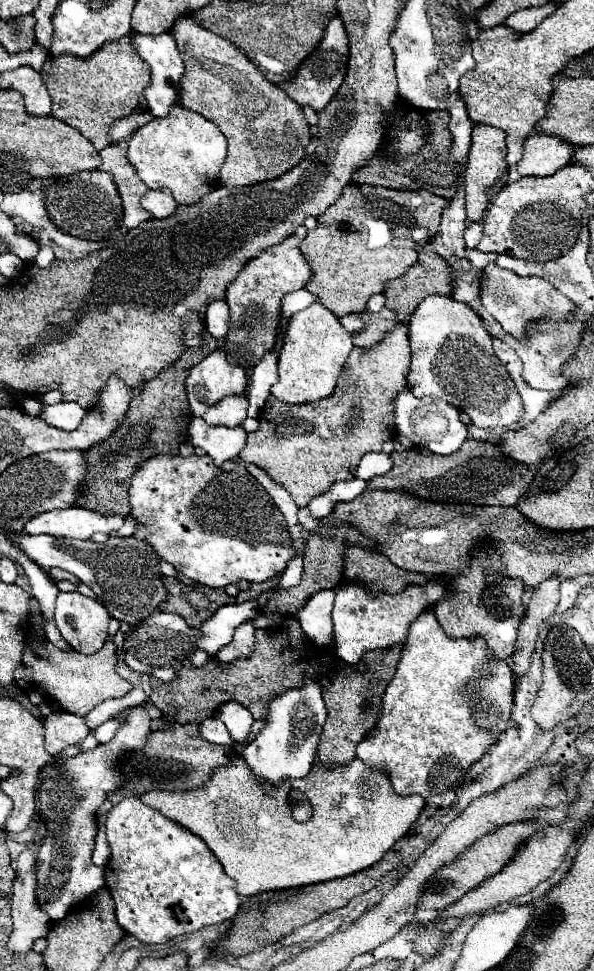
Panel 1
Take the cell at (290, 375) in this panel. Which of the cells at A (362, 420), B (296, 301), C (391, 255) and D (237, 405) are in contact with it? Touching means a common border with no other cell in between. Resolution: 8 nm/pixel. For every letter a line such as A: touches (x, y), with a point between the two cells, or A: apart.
A: touches (317, 399)
B: touches (299, 311)
C: touches (329, 309)
D: apart

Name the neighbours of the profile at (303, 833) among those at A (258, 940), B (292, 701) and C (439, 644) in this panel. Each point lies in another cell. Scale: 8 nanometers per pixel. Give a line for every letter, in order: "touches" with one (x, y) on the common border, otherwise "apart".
A: touches (305, 885)
B: touches (267, 782)
C: touches (390, 780)

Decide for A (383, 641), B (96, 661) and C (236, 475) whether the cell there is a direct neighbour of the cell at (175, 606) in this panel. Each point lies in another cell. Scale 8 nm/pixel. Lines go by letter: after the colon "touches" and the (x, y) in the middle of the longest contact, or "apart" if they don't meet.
A: apart
B: apart
C: touches (210, 586)

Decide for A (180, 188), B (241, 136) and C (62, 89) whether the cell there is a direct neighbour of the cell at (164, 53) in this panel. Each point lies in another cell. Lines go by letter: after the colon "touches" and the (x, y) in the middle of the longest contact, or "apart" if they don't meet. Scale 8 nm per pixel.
A: touches (168, 112)
B: touches (182, 63)
C: touches (146, 65)

